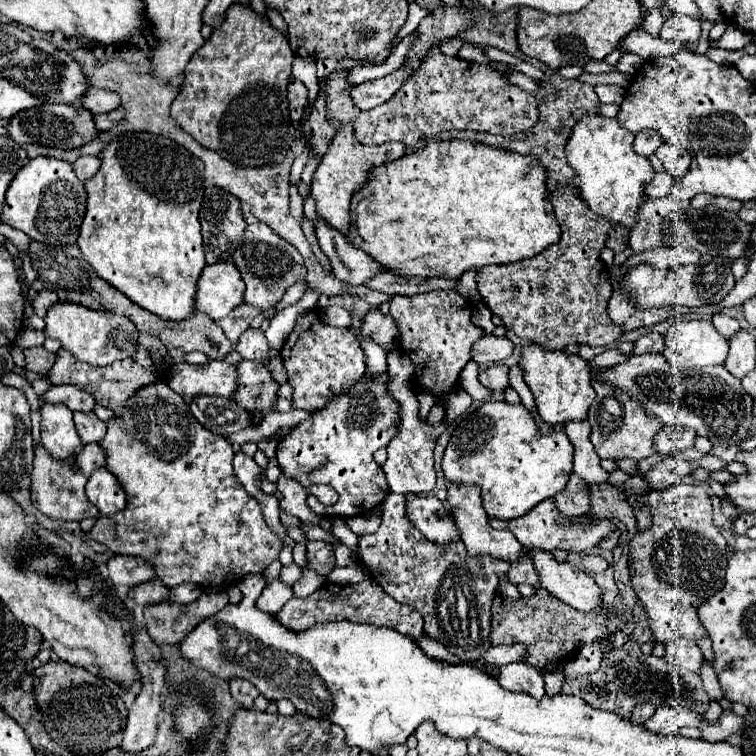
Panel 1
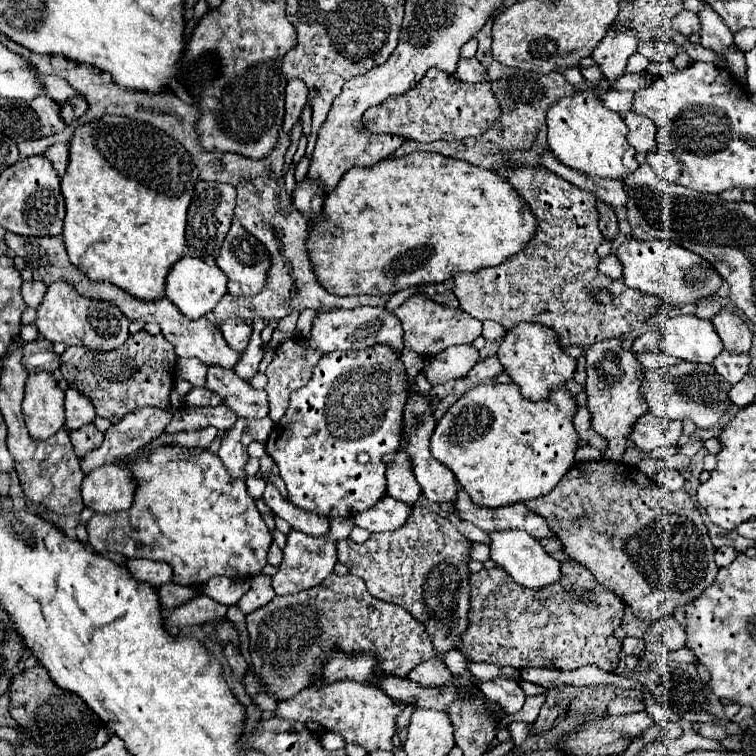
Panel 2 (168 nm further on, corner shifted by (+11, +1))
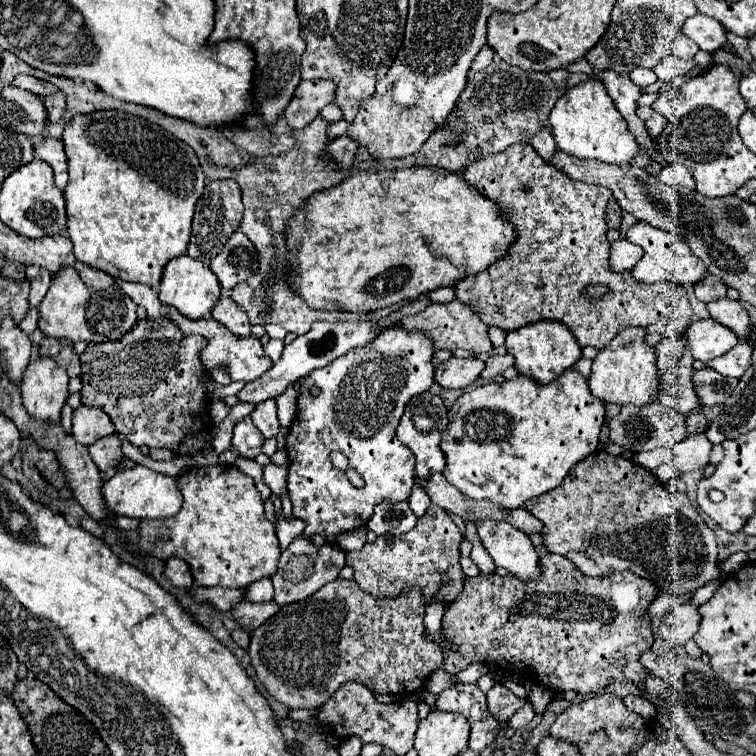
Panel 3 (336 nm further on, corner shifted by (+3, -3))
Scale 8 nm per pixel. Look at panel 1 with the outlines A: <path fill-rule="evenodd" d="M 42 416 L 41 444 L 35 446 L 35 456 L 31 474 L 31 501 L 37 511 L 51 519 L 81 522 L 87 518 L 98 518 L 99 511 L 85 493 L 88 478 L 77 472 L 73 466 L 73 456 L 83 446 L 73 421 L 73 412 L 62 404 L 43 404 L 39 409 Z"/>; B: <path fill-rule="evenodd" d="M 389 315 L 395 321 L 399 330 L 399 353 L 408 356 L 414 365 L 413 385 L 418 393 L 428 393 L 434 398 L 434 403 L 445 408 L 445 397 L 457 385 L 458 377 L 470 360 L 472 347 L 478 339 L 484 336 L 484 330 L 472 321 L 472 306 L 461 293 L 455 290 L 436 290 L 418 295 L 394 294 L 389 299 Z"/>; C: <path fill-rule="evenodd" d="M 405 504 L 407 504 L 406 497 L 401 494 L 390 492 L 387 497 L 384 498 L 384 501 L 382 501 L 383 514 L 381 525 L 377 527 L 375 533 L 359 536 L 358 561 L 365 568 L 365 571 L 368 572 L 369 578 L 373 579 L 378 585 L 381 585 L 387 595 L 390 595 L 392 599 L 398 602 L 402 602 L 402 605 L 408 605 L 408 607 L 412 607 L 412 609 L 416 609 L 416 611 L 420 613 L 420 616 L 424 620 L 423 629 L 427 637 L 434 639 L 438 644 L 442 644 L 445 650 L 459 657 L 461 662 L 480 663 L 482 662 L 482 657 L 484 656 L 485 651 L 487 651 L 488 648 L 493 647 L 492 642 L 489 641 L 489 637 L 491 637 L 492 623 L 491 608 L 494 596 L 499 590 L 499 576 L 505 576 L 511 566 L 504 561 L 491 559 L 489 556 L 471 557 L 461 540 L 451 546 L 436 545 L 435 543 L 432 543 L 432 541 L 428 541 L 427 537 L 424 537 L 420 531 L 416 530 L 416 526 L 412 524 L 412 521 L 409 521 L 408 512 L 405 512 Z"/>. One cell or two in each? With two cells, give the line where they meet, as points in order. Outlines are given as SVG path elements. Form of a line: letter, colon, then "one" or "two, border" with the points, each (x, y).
A: two, border (41, 443), (43, 448), (53, 458), (59, 460), (68, 457), (72, 458)
B: one
C: one

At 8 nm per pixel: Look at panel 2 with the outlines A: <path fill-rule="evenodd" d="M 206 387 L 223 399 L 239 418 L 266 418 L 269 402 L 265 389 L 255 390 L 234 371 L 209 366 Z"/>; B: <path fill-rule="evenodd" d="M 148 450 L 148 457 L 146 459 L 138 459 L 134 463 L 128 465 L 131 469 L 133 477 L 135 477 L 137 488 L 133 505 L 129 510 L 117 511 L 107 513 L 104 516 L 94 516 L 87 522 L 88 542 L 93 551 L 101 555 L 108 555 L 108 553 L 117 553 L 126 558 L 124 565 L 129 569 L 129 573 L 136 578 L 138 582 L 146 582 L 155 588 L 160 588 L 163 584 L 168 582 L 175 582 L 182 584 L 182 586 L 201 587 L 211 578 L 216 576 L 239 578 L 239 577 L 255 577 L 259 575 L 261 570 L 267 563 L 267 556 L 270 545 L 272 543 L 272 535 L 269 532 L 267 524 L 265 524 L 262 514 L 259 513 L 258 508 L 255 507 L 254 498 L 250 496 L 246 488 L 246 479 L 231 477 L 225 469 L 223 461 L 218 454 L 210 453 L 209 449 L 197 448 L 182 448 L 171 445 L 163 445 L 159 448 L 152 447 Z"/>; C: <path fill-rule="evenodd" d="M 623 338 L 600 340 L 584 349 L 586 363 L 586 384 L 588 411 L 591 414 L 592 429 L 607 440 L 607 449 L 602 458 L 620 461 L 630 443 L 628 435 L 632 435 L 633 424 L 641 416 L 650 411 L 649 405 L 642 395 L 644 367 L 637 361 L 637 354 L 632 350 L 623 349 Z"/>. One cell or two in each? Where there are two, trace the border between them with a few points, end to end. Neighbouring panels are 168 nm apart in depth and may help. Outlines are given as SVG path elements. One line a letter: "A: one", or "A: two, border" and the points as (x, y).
A: one
B: two, border (126, 559), (142, 557), (168, 563), (172, 568), (172, 580)
C: one

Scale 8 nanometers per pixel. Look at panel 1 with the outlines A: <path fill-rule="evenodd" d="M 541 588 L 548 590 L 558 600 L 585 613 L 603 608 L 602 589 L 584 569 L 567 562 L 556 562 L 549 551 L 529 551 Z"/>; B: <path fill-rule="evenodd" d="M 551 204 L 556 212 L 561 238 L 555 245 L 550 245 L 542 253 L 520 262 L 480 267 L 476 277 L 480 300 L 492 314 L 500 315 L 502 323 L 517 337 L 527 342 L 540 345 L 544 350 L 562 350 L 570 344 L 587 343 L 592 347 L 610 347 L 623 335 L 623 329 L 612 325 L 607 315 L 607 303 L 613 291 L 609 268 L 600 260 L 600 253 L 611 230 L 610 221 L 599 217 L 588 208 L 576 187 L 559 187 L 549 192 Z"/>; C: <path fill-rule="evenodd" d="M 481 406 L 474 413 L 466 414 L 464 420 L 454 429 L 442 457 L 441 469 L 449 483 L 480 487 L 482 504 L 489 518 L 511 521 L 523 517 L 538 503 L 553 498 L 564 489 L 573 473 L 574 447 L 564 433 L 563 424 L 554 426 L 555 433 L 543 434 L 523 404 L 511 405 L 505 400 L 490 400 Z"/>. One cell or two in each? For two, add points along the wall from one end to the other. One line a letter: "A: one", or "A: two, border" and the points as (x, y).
A: one
B: one
C: one

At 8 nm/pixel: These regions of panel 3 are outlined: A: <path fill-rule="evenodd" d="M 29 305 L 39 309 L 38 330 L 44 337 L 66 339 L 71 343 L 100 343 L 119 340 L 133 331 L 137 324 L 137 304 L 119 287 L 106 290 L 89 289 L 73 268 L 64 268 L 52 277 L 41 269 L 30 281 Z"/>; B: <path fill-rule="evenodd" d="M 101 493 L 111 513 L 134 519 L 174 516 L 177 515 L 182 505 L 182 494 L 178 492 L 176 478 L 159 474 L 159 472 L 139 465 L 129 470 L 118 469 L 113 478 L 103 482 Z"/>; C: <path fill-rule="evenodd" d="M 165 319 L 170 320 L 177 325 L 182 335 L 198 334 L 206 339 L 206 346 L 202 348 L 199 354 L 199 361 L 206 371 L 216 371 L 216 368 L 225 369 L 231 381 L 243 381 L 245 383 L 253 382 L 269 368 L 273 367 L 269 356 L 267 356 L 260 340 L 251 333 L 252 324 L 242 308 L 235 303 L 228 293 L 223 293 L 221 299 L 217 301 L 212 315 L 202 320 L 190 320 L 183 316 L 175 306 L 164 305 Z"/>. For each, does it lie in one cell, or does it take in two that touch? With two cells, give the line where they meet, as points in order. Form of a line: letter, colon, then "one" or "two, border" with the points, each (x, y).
A: two, border (52, 277), (48, 290), (38, 307)
B: one
C: two, border (211, 315), (233, 333), (241, 337), (251, 335)

